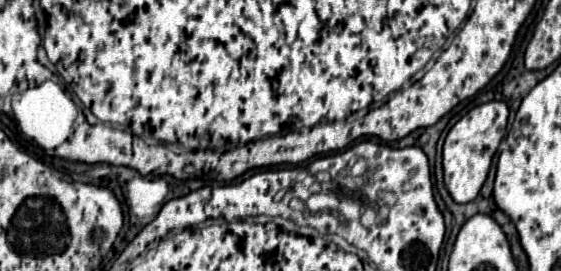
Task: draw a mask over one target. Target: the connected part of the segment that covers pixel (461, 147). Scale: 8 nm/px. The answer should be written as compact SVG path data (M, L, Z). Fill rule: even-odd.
M489 101L471 109L461 117L445 137L443 143L443 183L455 203L469 203L479 195L483 187L493 155L505 135L509 109L503 101Z

